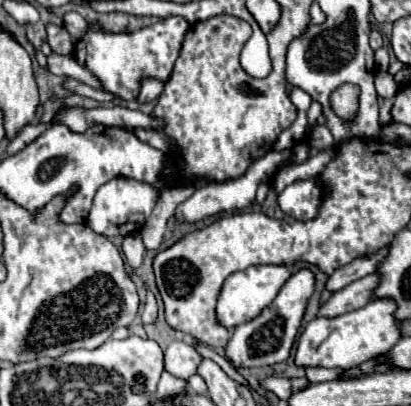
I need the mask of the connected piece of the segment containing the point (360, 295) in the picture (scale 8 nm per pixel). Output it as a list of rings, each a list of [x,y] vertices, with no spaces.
[[[371,273],[371,275],[351,283],[349,287],[333,293],[329,297],[329,301],[319,307],[317,317],[337,317],[337,315],[361,309],[363,305],[367,305],[371,301],[371,295],[373,295],[373,289],[377,287],[377,283],[379,283],[379,275]]]

